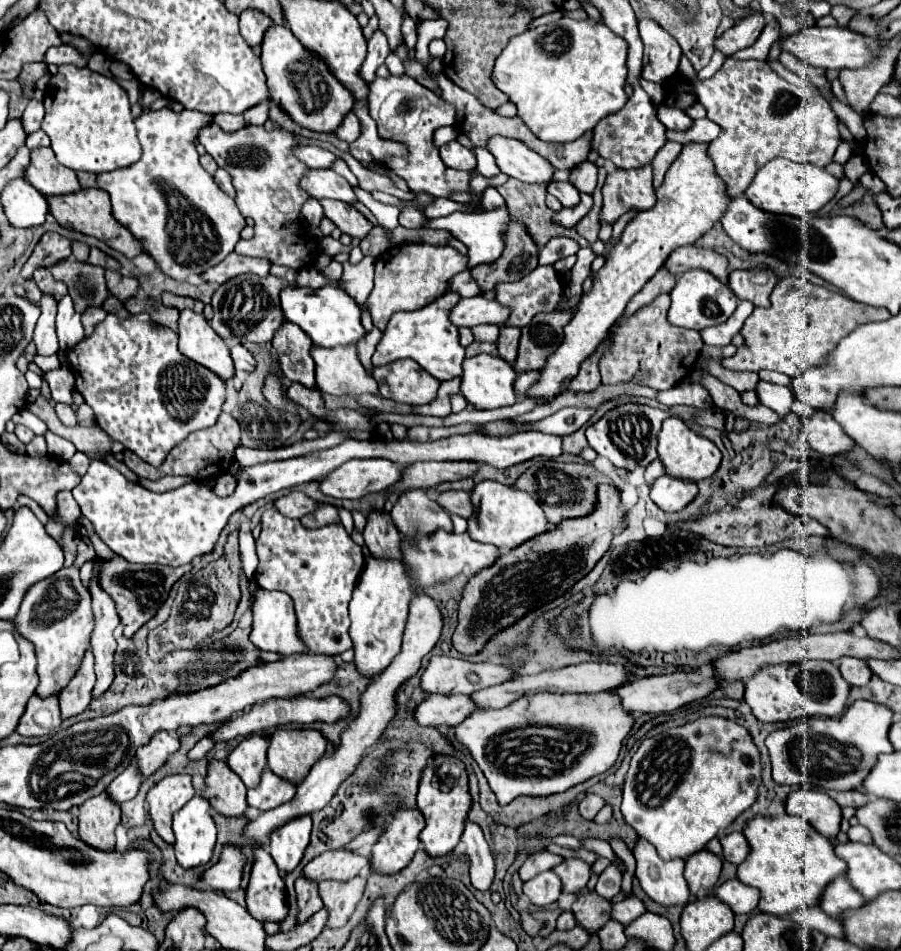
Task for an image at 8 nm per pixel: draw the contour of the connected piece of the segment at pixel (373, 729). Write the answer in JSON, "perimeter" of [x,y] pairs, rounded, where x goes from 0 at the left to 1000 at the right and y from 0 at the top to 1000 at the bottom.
{"perimeter":[[[458,620],[458,629],[456,629],[456,635],[454,635],[454,652],[452,652],[452,658],[450,658],[450,665],[447,665],[447,683],[445,683],[443,692],[438,692],[438,696],[434,696],[434,700],[421,711],[421,715],[416,713],[410,719],[410,723],[403,728],[398,751],[396,751],[396,755],[392,755],[383,763],[376,784],[372,784],[370,791],[361,791],[350,801],[350,805],[339,816],[339,820],[330,826],[330,835],[327,835],[325,841],[321,841],[319,845],[314,845],[314,848],[310,848],[305,852],[290,854],[283,862],[279,862],[274,866],[274,871],[272,871],[274,881],[290,883],[290,881],[299,879],[301,873],[305,873],[307,869],[314,869],[319,862],[325,862],[330,858],[356,852],[358,848],[363,848],[367,843],[367,839],[372,837],[376,826],[394,812],[394,808],[398,805],[398,801],[405,795],[407,787],[414,784],[423,776],[425,768],[436,757],[436,753],[441,749],[438,730],[441,730],[443,721],[465,707],[469,690],[481,683],[481,679],[485,677],[485,673],[489,669],[489,662],[492,662],[492,646],[489,646],[485,633],[478,627],[469,625],[469,620]]]}

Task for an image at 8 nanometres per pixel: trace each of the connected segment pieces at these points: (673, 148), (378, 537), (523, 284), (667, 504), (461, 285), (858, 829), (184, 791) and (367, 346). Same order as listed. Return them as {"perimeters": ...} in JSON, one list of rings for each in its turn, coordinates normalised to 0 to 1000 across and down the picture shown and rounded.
{"perimeters":[[[[740,149],[740,154],[736,154],[736,158],[731,158],[731,162],[727,164],[727,170],[725,170],[725,198],[734,196],[738,181],[751,168],[754,162],[756,162],[756,151],[751,151],[751,149]]],[[[412,538],[407,545],[403,566],[405,566],[410,580],[416,587],[443,587],[443,589],[447,589],[443,557],[438,557],[438,553],[434,551],[432,540]]],[[[596,280],[585,292],[567,299],[554,299],[549,305],[552,315],[558,318],[558,322],[567,322],[563,343],[580,345],[594,330],[616,326],[625,309],[625,299],[614,280]]],[[[734,501],[723,511],[723,526],[738,538],[756,538],[774,517],[774,509],[769,507],[749,507],[747,503]]],[[[521,284],[509,286],[509,288],[501,294],[501,305],[509,307],[514,313],[525,313],[525,311],[532,311],[532,309],[534,309],[532,299],[525,294],[525,290],[523,290]]],[[[945,869],[940,879],[942,879],[945,885],[956,885],[956,887],[967,887],[969,885],[967,875],[960,869]]],[[[194,814],[183,816],[176,824],[172,824],[163,835],[165,845],[165,860],[170,864],[170,871],[174,877],[185,885],[194,885],[194,877],[190,871],[192,856],[205,848],[216,837],[216,829],[212,824],[212,816],[208,814]]],[[[412,347],[412,351],[407,351],[407,355],[403,355],[403,360],[396,360],[396,368],[398,368],[398,379],[401,379],[401,383],[405,385],[405,387],[414,387],[412,385],[412,374],[414,374],[414,370],[416,370],[416,364],[421,362],[421,358],[423,358],[423,349],[421,347]]]]}

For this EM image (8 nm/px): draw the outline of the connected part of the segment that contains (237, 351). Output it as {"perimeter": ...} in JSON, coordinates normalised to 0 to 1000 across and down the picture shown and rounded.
{"perimeter":[[[261,364],[256,368],[256,374],[259,374],[259,381],[263,385],[263,389],[272,389],[272,391],[281,391],[283,389],[283,376],[279,374],[279,370],[272,366],[272,364]]]}

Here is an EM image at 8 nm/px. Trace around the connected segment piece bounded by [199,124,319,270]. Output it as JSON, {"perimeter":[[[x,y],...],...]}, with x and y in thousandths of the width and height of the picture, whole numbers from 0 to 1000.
{"perimeter":[[[232,130],[221,139],[221,149],[236,164],[241,175],[256,183],[263,202],[261,212],[267,225],[283,233],[283,248],[279,252],[265,252],[261,265],[267,269],[294,271],[325,284],[345,280],[354,269],[352,252],[345,252],[341,246],[316,242],[321,236],[332,233],[334,217],[343,210],[341,202],[332,193],[343,177],[325,162],[327,154],[334,154],[330,143],[319,137],[294,137],[292,132],[267,135],[252,141],[239,130]]]}

